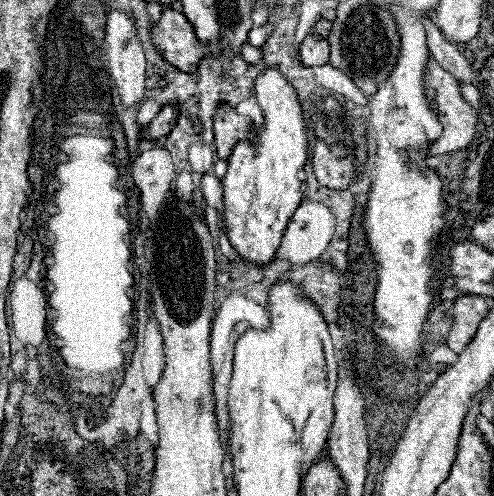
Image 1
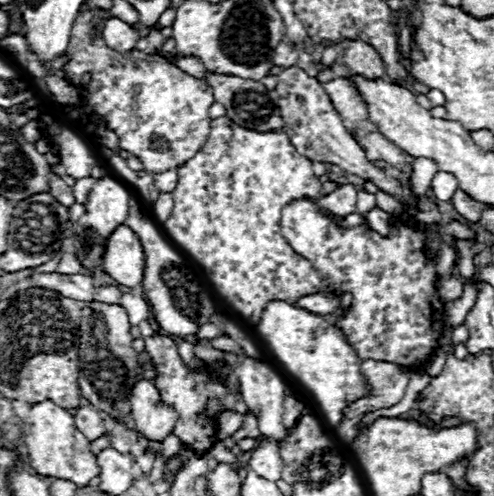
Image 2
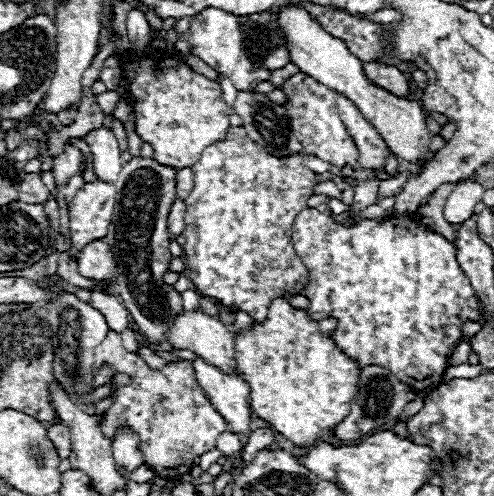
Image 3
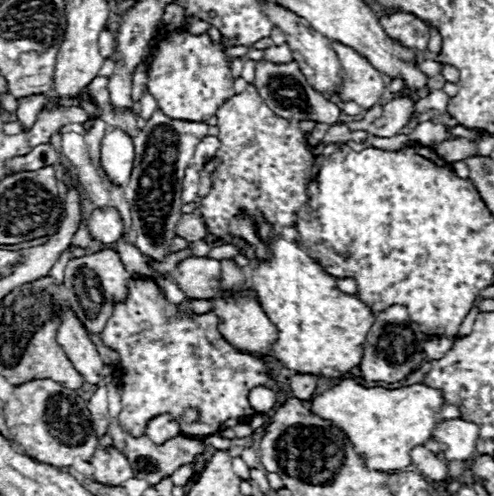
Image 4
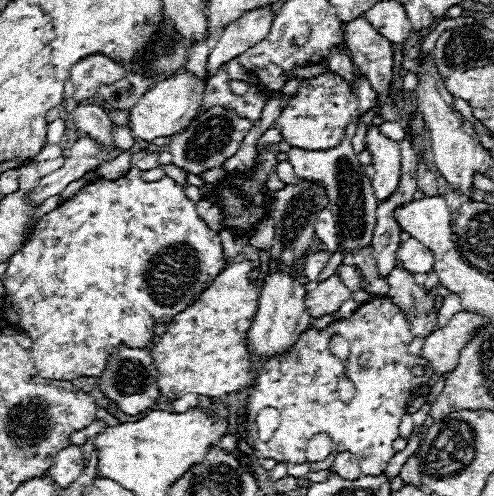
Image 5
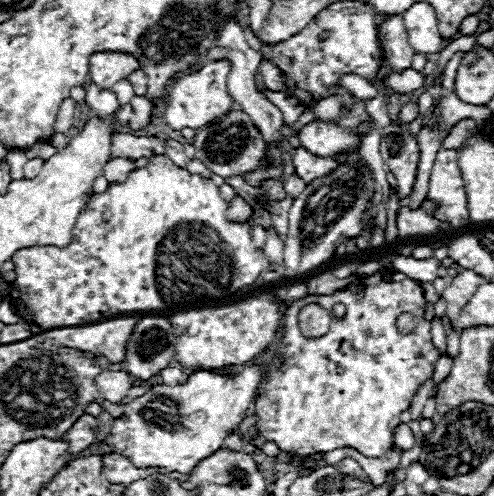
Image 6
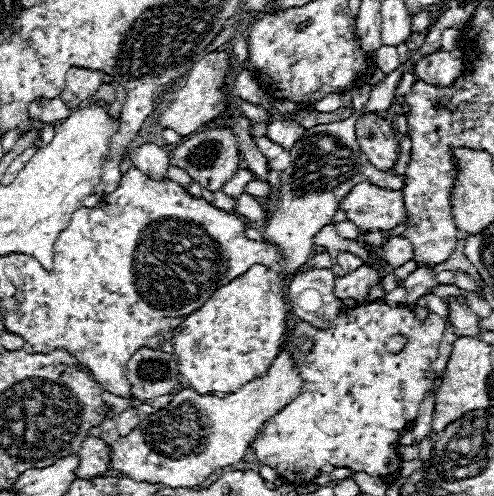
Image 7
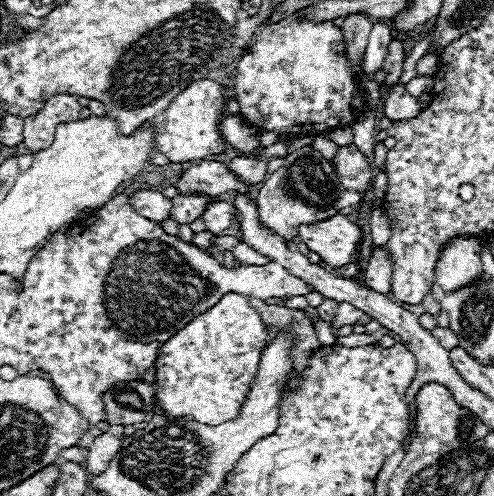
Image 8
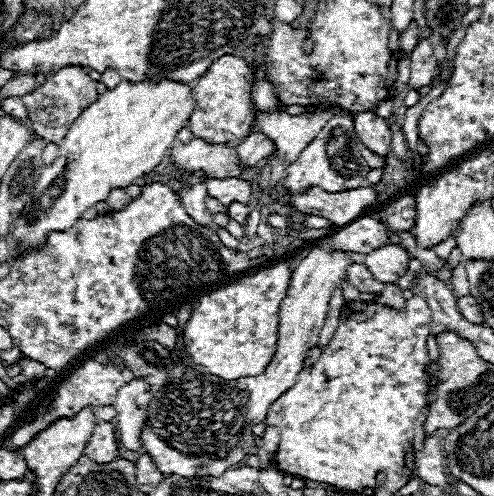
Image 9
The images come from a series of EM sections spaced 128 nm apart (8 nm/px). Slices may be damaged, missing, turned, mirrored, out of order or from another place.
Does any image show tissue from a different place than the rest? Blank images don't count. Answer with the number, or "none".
1

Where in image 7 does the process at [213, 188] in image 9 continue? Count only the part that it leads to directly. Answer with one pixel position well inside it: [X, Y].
[257, 188]

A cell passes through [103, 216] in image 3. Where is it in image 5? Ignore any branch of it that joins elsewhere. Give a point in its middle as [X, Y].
[385, 152]

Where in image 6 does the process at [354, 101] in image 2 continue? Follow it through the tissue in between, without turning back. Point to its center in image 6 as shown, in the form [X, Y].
[199, 99]

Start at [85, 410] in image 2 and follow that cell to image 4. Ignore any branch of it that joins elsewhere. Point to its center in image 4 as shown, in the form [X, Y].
[96, 405]

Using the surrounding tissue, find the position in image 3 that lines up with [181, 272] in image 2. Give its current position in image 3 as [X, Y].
[159, 294]

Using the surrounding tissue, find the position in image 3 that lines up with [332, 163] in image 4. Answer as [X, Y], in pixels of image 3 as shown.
[316, 214]

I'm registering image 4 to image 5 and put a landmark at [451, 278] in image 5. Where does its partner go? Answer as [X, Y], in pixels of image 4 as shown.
[59, 248]

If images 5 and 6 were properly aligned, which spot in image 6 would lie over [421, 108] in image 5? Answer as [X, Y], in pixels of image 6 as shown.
[445, 118]

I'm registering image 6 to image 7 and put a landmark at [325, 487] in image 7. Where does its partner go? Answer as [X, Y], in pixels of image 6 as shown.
[326, 471]

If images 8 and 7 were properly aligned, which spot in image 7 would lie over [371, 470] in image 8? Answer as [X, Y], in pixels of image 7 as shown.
[402, 434]

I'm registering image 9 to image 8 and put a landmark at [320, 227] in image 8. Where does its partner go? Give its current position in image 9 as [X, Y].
[349, 202]

